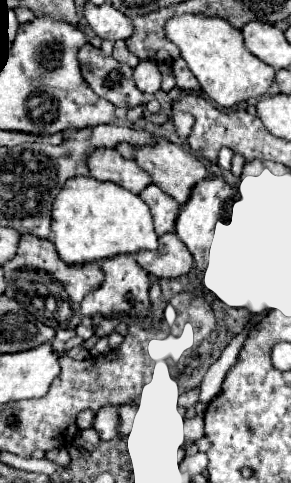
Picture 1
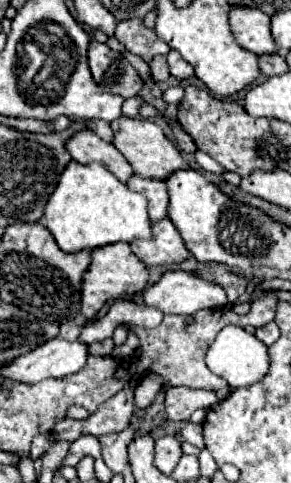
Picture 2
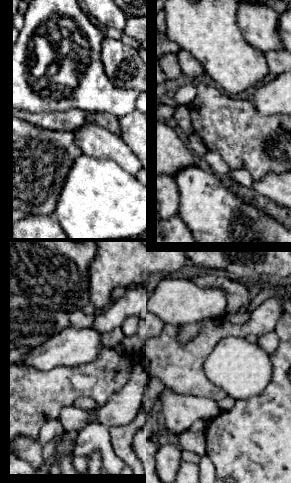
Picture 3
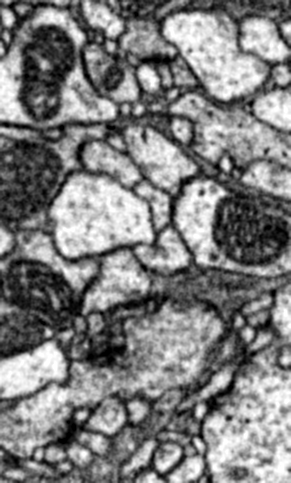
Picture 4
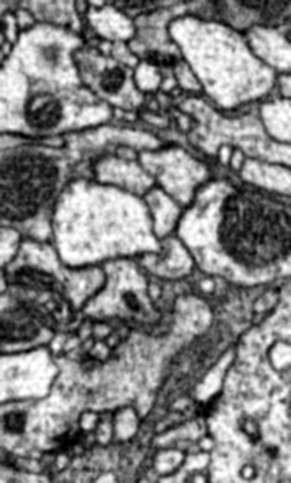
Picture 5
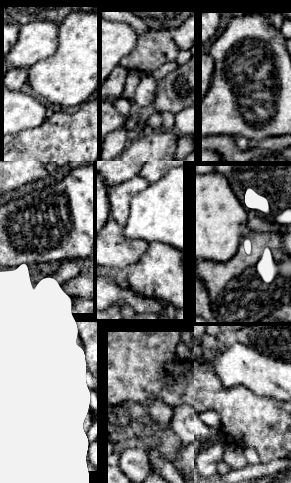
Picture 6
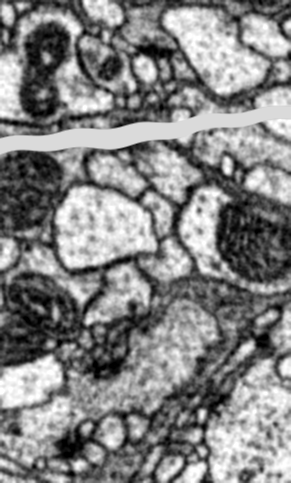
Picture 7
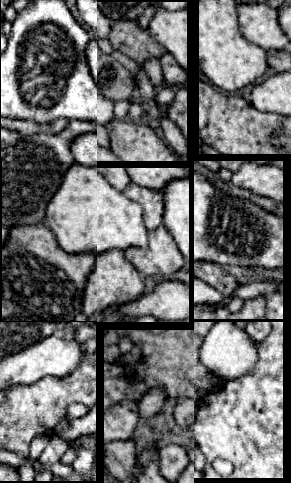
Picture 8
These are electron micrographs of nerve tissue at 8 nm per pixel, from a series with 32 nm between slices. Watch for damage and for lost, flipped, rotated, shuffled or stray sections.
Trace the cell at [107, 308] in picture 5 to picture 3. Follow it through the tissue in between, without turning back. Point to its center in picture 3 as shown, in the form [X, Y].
[122, 262]

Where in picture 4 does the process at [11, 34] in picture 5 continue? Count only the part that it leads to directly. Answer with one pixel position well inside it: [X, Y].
[9, 19]

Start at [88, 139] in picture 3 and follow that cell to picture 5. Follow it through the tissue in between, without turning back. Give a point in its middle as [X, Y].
[128, 175]

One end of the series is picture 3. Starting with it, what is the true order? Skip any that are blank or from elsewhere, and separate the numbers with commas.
3, 2, 8, 6, 4, 7, 1, 5

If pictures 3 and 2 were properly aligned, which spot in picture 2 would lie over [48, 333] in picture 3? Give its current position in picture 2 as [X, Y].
[39, 342]

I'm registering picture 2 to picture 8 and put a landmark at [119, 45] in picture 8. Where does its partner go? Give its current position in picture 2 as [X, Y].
[127, 43]

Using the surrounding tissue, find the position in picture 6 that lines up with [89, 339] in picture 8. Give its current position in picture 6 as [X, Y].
[199, 346]

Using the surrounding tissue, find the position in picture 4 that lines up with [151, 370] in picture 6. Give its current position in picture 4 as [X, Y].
[150, 361]

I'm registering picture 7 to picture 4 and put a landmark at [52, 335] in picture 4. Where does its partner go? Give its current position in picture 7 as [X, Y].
[55, 346]

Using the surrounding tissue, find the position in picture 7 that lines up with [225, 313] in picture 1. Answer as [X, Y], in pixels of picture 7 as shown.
[228, 324]

